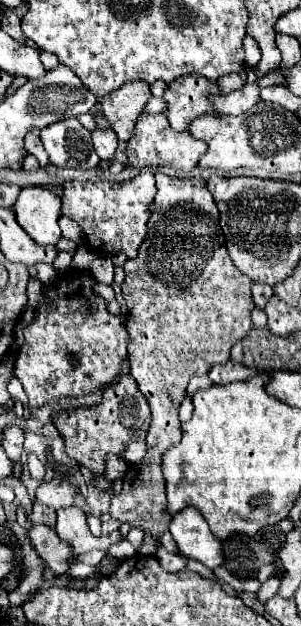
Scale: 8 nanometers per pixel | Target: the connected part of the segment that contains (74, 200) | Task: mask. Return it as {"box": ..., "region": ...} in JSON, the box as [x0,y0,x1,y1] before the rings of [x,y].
{"box":[62,172,156,258],"region":[[[146,172],[128,182],[112,182],[112,180],[96,180],[96,182],[80,182],[68,180],[64,182],[64,200],[62,214],[78,222],[84,230],[86,244],[94,252],[104,254],[124,254],[126,258],[134,258],[142,240],[148,234],[150,220],[150,204],[154,202],[156,180],[154,174]]]}

